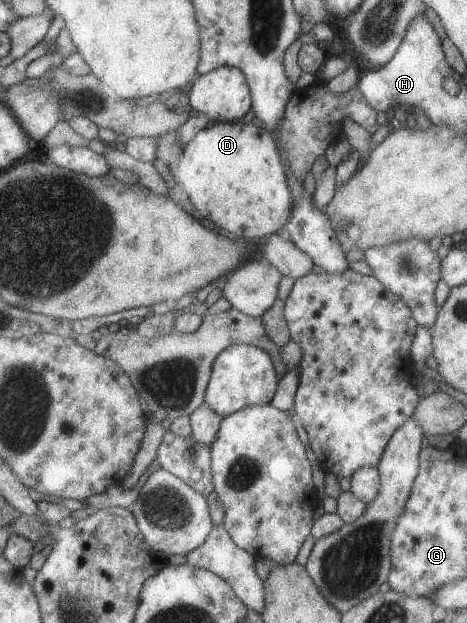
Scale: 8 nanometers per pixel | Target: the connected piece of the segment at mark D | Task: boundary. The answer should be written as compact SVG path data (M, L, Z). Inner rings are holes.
M243 121L212 123L197 132L183 145L181 164L177 166L177 180L194 210L232 238L243 236L248 240L259 241L263 236L277 232L289 218L292 192L286 181L285 165L281 162L276 140L253 121L246 124Z

